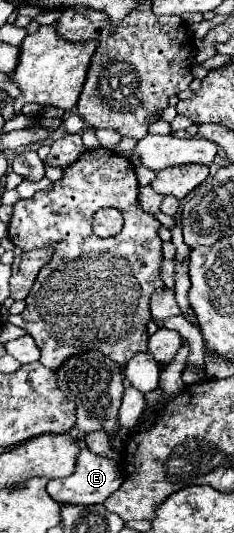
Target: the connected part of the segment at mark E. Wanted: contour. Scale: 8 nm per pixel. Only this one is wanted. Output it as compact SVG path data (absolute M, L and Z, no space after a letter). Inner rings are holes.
M83 446L79 450L79 456L77 456L75 474L69 476L69 478L51 480L47 484L47 492L49 492L49 496L53 500L63 502L63 504L83 504L83 506L99 504L99 502L103 504L115 490L119 490L123 480L125 480L125 472L123 472L123 466L119 462L103 458L103 456L97 456L87 446Z

